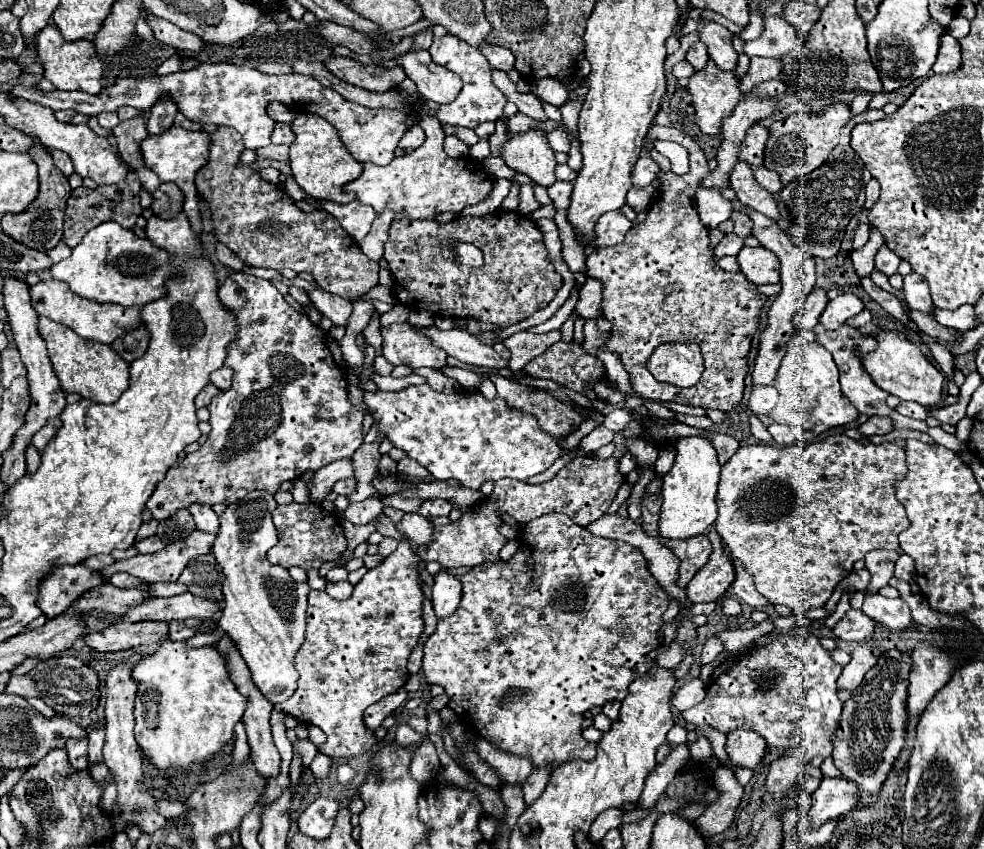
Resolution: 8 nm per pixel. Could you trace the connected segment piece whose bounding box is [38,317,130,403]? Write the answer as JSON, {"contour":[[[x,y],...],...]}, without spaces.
{"contour":[[[40,317],[38,327],[40,327],[40,337],[46,341],[52,369],[60,381],[60,387],[66,393],[78,393],[80,397],[98,403],[112,403],[128,389],[130,365],[110,345],[88,341],[76,335],[66,325],[58,325],[48,317]]]}

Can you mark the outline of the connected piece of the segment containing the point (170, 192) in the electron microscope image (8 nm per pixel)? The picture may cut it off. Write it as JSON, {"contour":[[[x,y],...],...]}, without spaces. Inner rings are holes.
{"contour":[[[164,183],[162,187],[158,187],[158,191],[152,197],[154,197],[152,211],[160,219],[174,219],[182,211],[184,195],[174,183]],[[170,197],[172,197],[172,205],[170,205]]]}

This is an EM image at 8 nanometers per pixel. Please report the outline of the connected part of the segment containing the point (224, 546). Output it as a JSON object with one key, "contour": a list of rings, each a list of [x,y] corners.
{"contour":[[[250,491],[244,499],[230,503],[220,517],[220,531],[216,535],[212,555],[216,557],[218,565],[224,571],[222,581],[222,593],[224,593],[224,613],[218,619],[220,629],[224,629],[232,641],[236,643],[242,659],[246,661],[254,685],[260,689],[260,693],[272,703],[282,703],[294,695],[298,689],[298,671],[294,669],[294,655],[304,643],[304,631],[306,631],[306,599],[310,593],[308,583],[296,583],[288,569],[280,565],[272,565],[266,561],[266,551],[276,545],[278,535],[272,523],[272,511],[276,509],[276,501],[272,493],[266,491]]]}

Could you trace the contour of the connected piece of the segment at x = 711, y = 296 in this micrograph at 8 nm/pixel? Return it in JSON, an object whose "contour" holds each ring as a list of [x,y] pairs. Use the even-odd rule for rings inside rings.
{"contour":[[[652,125],[650,133],[644,139],[644,147],[652,147],[654,139],[672,139],[676,143],[682,143],[690,151],[690,171],[688,175],[682,175],[682,177],[674,177],[672,173],[660,171],[658,177],[662,179],[662,187],[658,191],[654,205],[650,207],[648,219],[632,225],[632,229],[626,233],[626,241],[614,247],[598,247],[586,257],[586,275],[602,283],[602,313],[606,319],[614,323],[612,337],[604,347],[620,355],[624,367],[630,373],[632,389],[642,397],[674,401],[674,403],[702,407],[702,409],[720,409],[730,413],[740,405],[744,395],[750,343],[752,343],[752,335],[760,327],[760,313],[768,297],[762,295],[758,287],[752,285],[740,271],[738,273],[722,271],[710,251],[708,229],[704,227],[704,223],[700,223],[700,217],[692,205],[696,183],[708,175],[708,159],[704,157],[698,143],[682,131],[672,127],[662,127],[662,125]],[[670,341],[682,341],[682,343],[696,341],[700,345],[706,371],[694,387],[678,388],[660,383],[650,373],[644,373],[644,361],[652,355],[654,347]]]}

